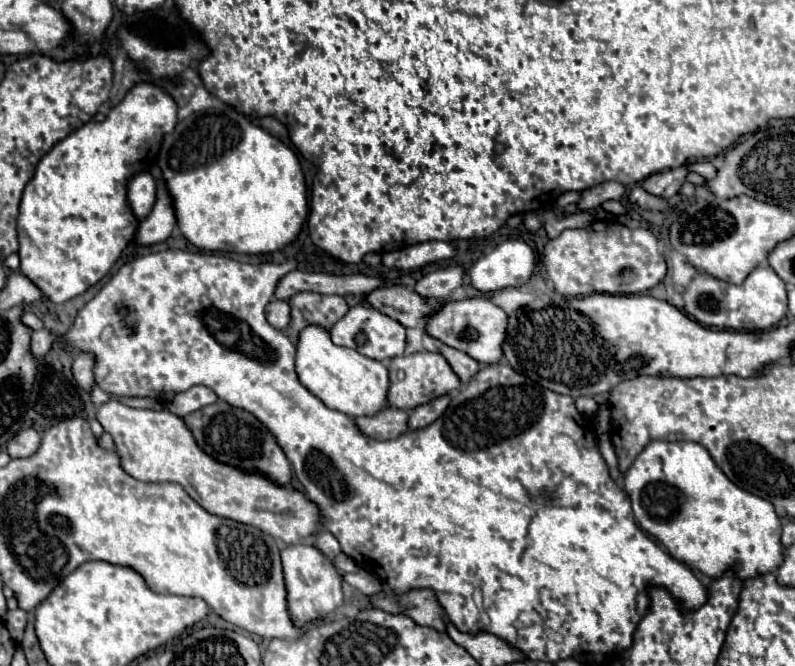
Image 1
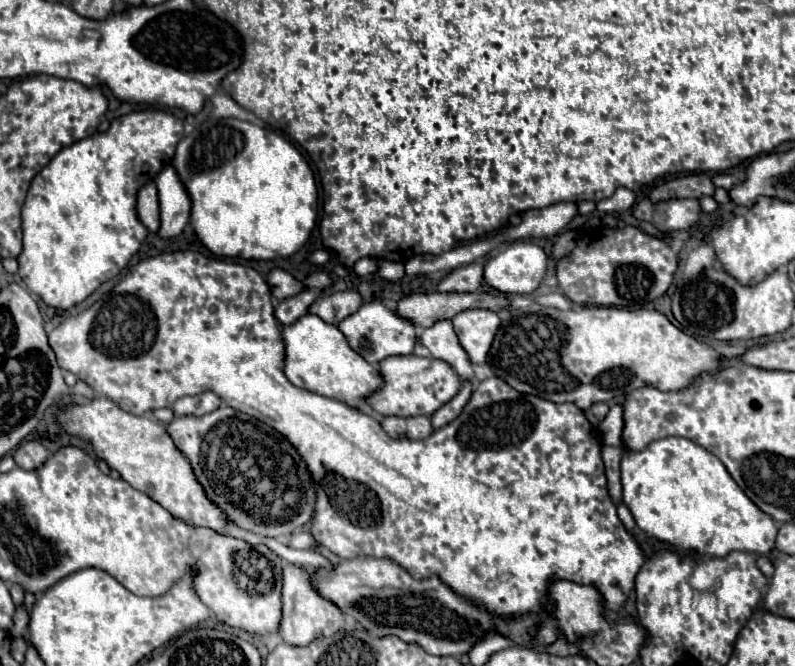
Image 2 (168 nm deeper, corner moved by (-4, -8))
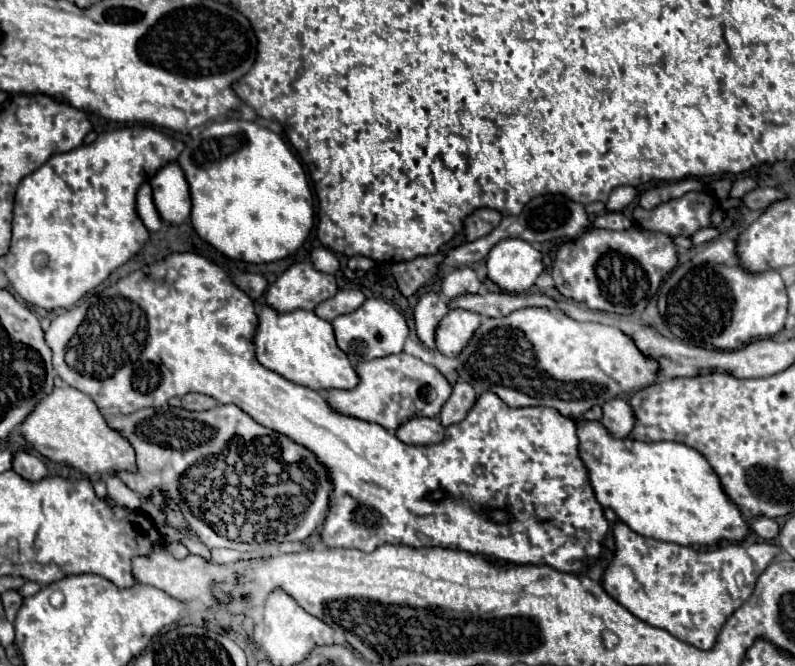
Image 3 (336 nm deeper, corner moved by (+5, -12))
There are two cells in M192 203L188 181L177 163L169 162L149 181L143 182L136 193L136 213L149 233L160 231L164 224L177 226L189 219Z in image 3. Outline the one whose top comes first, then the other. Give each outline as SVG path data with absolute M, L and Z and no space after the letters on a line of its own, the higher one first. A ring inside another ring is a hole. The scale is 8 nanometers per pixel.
M169 162L149 179L153 200L164 224L177 226L189 219L192 203L188 181L177 163Z
M149 181L143 182L136 193L136 213L150 234L160 231L164 225L155 206Z

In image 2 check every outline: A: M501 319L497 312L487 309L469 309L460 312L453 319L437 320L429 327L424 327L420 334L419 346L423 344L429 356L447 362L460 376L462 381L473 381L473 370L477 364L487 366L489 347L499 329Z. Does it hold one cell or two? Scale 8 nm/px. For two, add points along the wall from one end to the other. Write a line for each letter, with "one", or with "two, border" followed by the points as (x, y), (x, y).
A: two, border (452, 319), (453, 331), (457, 340), (468, 359), (475, 366)

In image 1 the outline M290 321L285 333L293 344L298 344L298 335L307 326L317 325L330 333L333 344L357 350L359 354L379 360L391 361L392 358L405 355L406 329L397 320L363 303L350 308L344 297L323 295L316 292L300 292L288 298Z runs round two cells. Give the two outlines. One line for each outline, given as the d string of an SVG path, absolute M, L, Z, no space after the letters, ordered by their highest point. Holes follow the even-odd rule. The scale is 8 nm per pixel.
M309 291L295 294L287 302L290 321L285 333L293 344L298 344L298 335L307 326L317 325L330 333L333 325L350 310L344 297Z
M357 304L348 310L347 314L338 320L331 328L330 338L333 344L357 350L359 354L379 360L391 361L392 358L405 355L406 329L397 320L375 310L370 305Z

